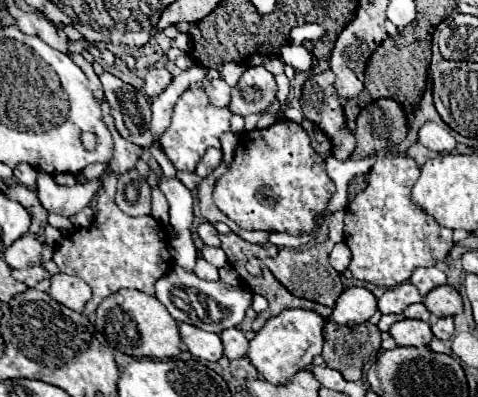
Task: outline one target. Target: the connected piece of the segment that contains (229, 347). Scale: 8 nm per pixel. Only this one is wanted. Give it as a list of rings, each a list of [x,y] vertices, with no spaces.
[[[228,328],[220,334],[222,342],[224,342],[224,356],[230,360],[242,358],[248,352],[248,338],[244,336],[242,330],[238,328]]]

